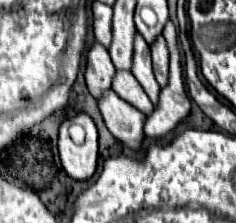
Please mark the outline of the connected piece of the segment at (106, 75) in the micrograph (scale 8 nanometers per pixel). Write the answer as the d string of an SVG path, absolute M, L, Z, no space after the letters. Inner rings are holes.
M93 43L87 51L85 83L95 99L101 97L101 91L111 87L113 75L115 75L115 67L111 63L109 51L105 47L99 47L99 43Z

